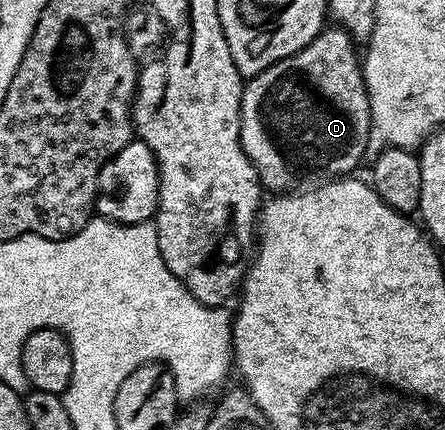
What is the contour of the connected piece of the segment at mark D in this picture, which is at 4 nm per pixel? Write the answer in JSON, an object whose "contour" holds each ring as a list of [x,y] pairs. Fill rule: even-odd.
{"contour":[[[336,25],[326,26],[316,37],[308,43],[299,53],[295,53],[286,59],[280,59],[275,65],[263,69],[258,75],[252,76],[241,88],[241,124],[239,125],[239,137],[243,145],[243,153],[255,165],[255,169],[261,178],[262,188],[269,193],[293,193],[302,186],[301,179],[309,179],[313,174],[318,175],[318,180],[328,181],[338,177],[348,176],[361,163],[361,158],[366,158],[369,149],[369,130],[371,129],[371,105],[369,94],[365,88],[365,72],[359,51],[356,51],[355,40],[342,31]]]}

